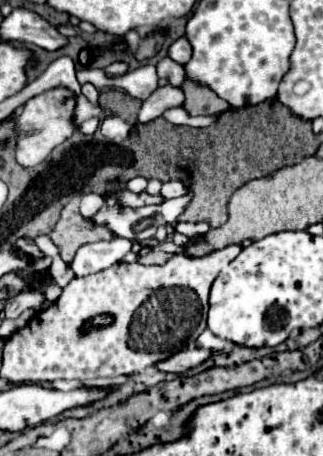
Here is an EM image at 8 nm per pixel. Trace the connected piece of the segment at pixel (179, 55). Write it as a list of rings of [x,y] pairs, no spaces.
[[[179,37],[177,41],[173,41],[171,47],[169,47],[169,51],[167,51],[167,57],[173,59],[175,63],[185,65],[187,59],[191,57],[191,45],[187,43],[187,39],[185,37]]]

